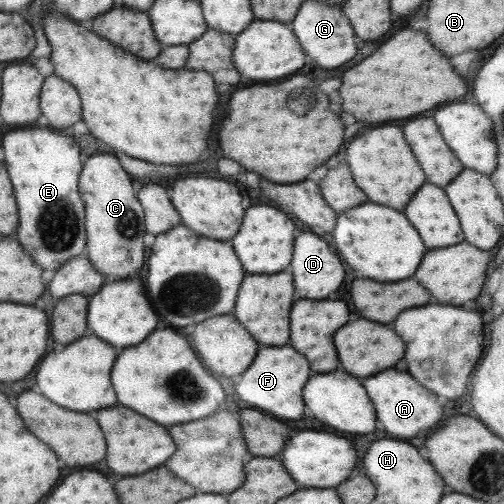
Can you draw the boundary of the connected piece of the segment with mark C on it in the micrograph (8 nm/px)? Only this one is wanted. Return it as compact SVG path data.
M95 152L85 160L78 178L79 194L85 208L87 258L99 274L114 280L127 278L139 270L145 260L144 210L133 194L131 180L132 177L119 166L115 156Z

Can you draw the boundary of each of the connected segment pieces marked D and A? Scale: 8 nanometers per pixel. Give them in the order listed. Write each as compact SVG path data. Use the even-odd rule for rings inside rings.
M303 232L295 238L293 244L293 260L291 260L291 276L293 276L293 286L295 294L301 298L311 298L311 300L323 300L331 292L335 292L345 276L345 268L339 260L337 254L333 254L327 246L325 240L311 232Z
M383 370L377 372L375 376L369 376L363 380L363 386L367 390L367 396L371 398L375 406L377 420L385 426L385 430L393 436L399 438L413 438L417 432L423 428L435 428L437 422L443 416L443 408L437 402L435 394L417 384L407 372L397 372L397 370Z

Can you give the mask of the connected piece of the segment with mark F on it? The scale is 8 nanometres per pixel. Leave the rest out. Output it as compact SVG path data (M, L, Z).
M263 346L257 350L257 356L247 366L247 372L241 374L241 380L235 384L237 396L251 404L257 410L263 410L267 414L299 420L303 412L303 400L301 400L301 388L307 382L311 374L311 368L307 360L295 352L291 346Z

